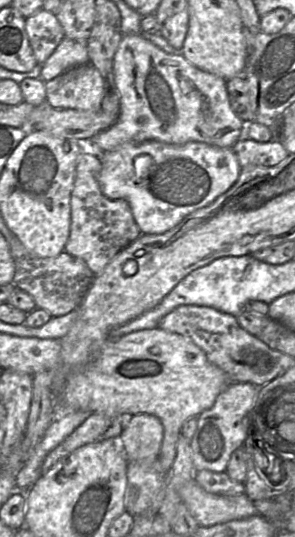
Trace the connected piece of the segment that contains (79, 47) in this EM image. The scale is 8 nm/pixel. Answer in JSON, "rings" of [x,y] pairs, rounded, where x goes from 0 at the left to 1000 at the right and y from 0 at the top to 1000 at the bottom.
{"rings":[[[217,69],[142,123],[136,147],[166,151],[254,123],[305,117],[295,78]]]}

